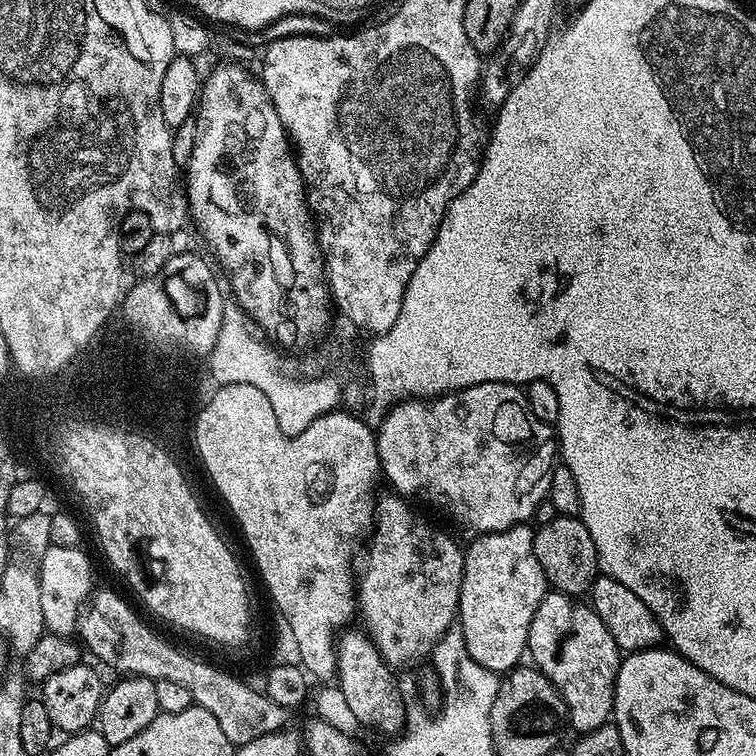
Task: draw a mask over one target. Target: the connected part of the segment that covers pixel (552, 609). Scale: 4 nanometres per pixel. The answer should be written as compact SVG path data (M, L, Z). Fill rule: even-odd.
M549 591L528 627L526 652L530 660L532 656L531 663L560 692L568 708L567 723L583 734L609 723L622 653L602 618L587 603L580 603L584 602L563 592Z

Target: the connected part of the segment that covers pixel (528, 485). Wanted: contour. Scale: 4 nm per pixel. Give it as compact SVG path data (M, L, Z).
M486 382L475 384L469 388L461 388L458 392L450 392L443 396L429 399L425 402L420 398L404 398L393 403L387 409L384 416L384 425L375 429L376 445L378 446L378 458L383 479L392 483L391 491L404 498L412 498L415 492L424 492L424 496L432 504L445 508L454 519L468 528L473 528L473 533L501 532L511 528L513 524L523 524L532 520L534 510L546 499L552 470L558 460L558 436L553 425L539 421L534 416L528 405L528 397L523 387L515 384L500 384L498 382Z

